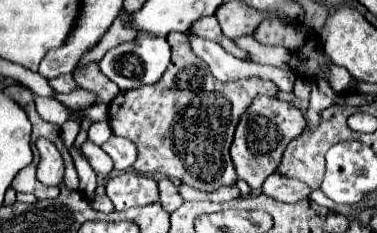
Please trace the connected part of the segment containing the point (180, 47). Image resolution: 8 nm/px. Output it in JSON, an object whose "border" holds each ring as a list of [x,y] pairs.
{"border":[[[169,33],[167,43],[173,55],[163,77],[153,85],[121,91],[109,103],[109,125],[115,135],[135,143],[137,161],[131,169],[137,173],[161,173],[199,191],[217,191],[219,187],[235,185],[239,177],[229,155],[235,127],[257,95],[275,99],[279,89],[273,81],[261,77],[221,83],[211,75],[207,63],[191,51],[187,35]]]}

